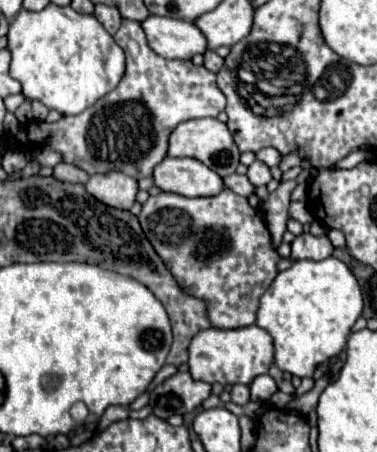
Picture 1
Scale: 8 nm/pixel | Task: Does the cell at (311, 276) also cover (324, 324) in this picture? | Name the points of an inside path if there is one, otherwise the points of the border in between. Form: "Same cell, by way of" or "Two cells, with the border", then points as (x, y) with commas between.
Same cell, by way of (321, 296), (325, 315), (323, 323)

